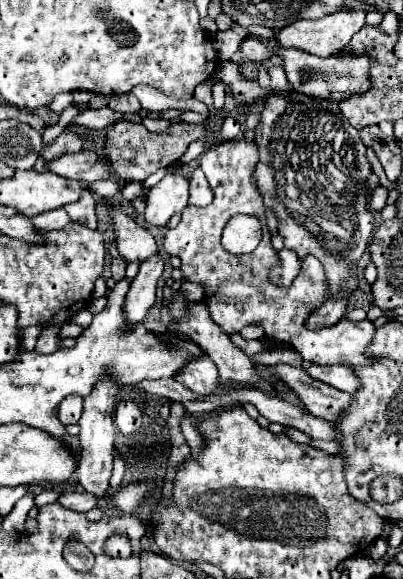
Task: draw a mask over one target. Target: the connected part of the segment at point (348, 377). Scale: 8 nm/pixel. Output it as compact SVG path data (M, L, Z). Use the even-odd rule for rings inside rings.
M311 364L307 368L307 374L311 378L319 380L319 382L325 382L325 384L329 384L329 386L333 386L337 390L349 392L349 394L359 388L357 376L349 368L345 368L341 364L337 364L337 366L317 366L317 364Z

